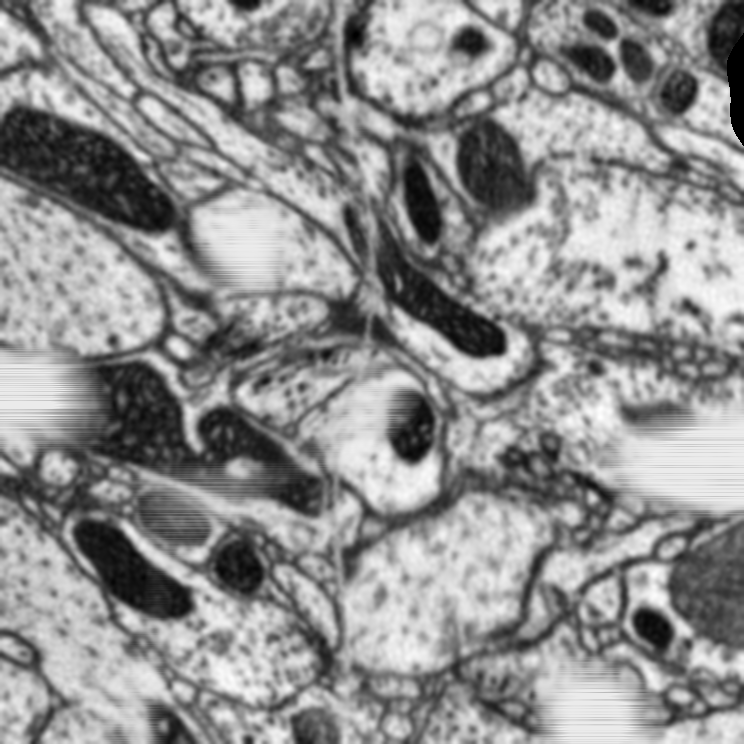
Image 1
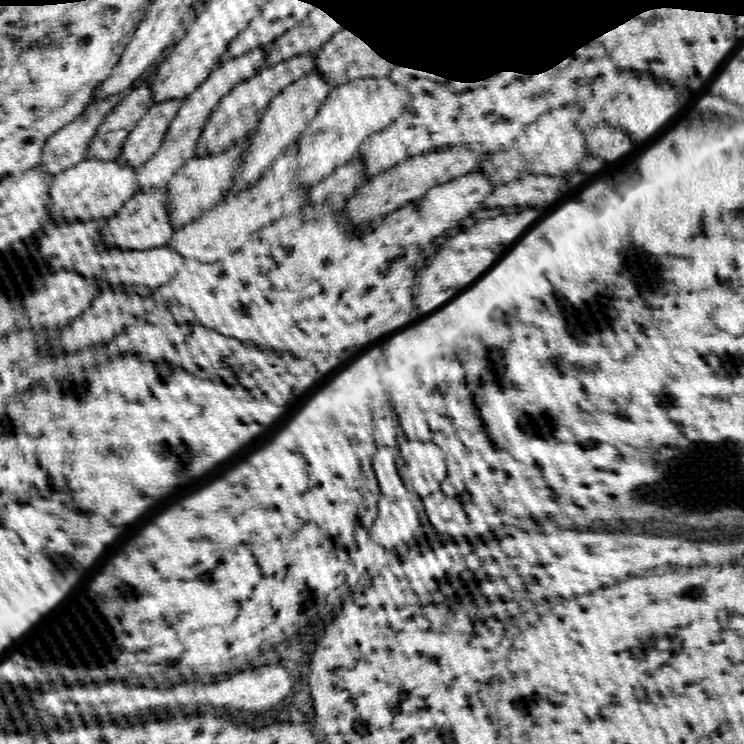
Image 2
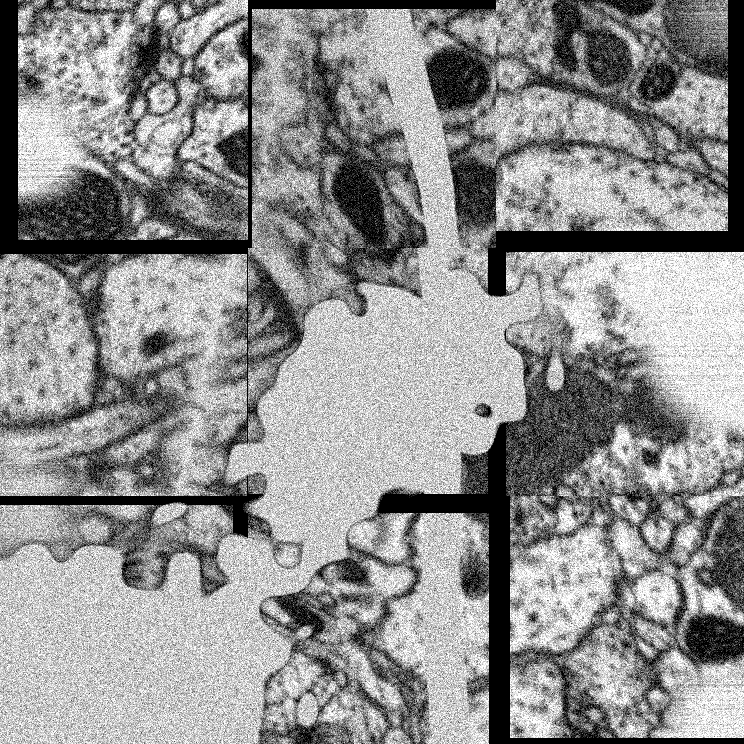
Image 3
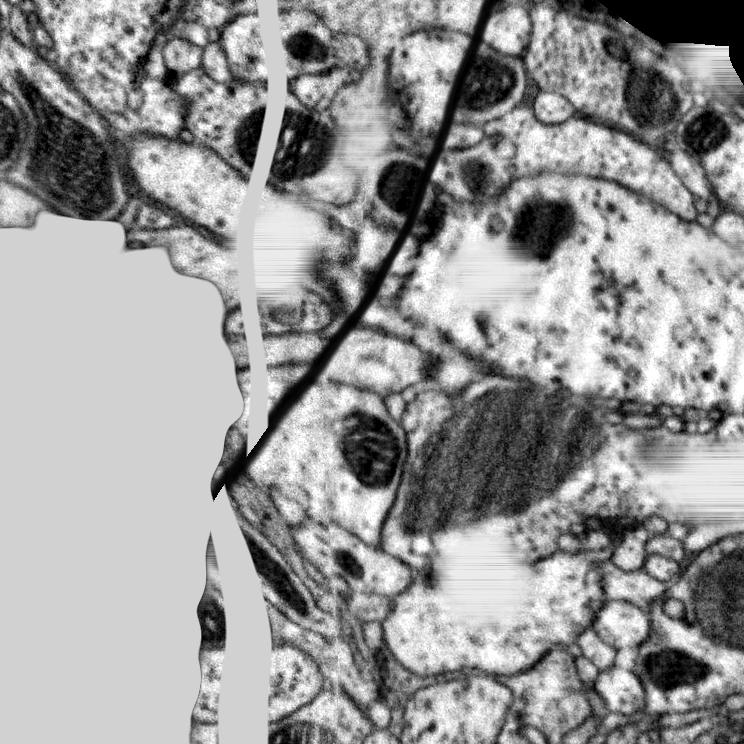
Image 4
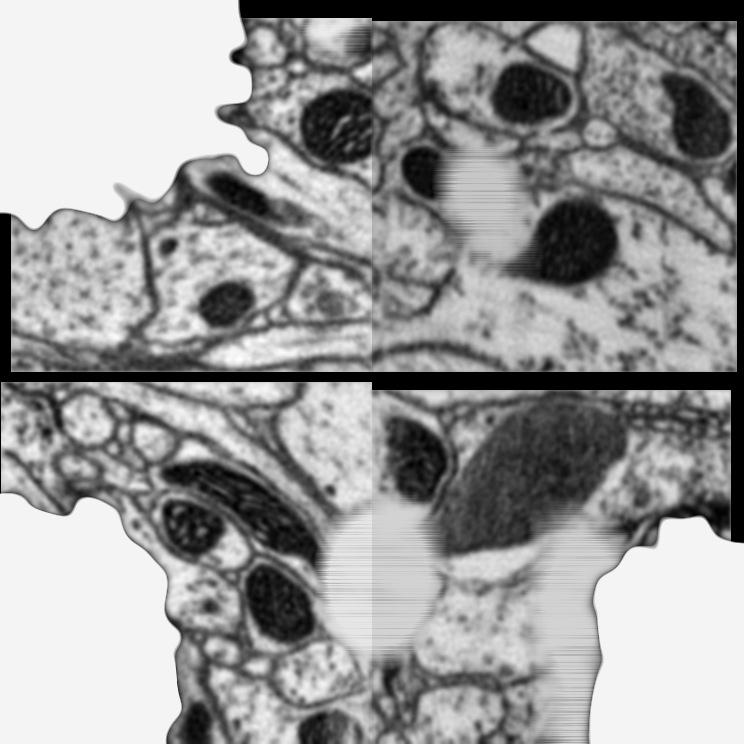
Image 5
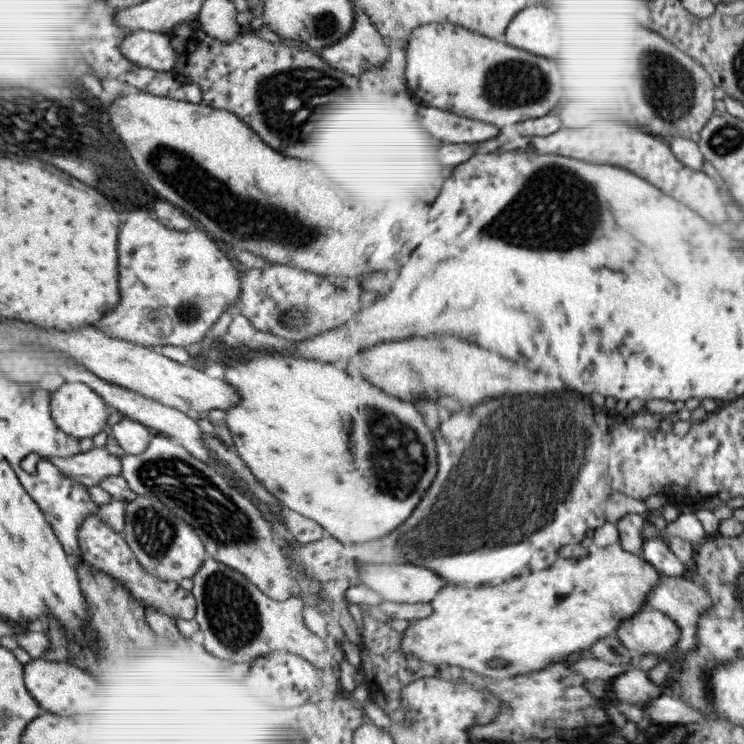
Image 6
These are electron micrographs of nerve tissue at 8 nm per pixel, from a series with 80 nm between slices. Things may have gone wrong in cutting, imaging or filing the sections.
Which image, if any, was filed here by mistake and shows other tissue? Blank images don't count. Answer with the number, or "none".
2

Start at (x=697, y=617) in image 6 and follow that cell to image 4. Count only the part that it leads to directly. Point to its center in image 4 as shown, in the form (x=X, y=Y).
(x=638, y=587)

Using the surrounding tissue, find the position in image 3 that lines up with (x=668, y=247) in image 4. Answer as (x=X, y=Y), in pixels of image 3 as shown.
(x=634, y=184)

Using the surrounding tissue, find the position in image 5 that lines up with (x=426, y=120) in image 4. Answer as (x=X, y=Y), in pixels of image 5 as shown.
(x=453, y=113)

